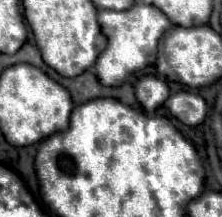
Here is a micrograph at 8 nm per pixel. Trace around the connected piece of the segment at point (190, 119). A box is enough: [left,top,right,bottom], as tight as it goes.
[166,90,206,126]

